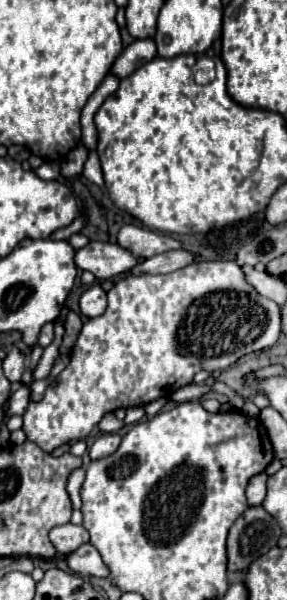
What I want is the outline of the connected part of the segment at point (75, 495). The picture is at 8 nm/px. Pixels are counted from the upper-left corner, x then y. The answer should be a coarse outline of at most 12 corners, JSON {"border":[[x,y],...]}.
{"border":[[80,467],[68,479],[68,493],[74,509],[80,509],[80,487],[84,469]]}

